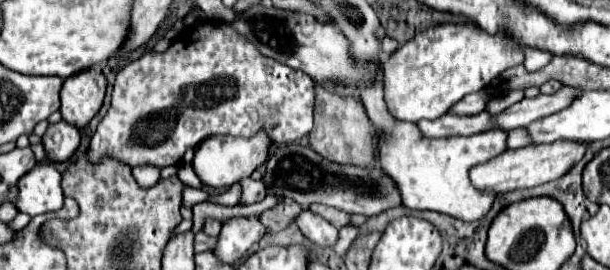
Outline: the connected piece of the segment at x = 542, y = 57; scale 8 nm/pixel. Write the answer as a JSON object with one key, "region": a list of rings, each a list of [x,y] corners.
{"region":[[[524,46],[524,48],[520,48],[520,52],[524,54],[524,66],[526,66],[526,70],[540,70],[542,66],[546,66],[548,62],[550,62],[550,54],[548,52],[542,52],[542,50],[536,50],[536,48],[528,48],[528,46]]]}

